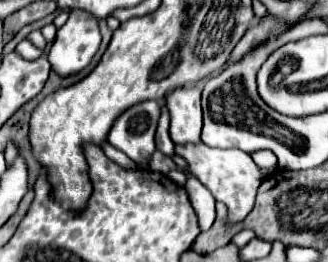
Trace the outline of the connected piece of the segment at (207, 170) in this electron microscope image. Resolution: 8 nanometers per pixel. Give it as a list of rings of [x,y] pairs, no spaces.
[[[184,145],[176,147],[176,155],[184,157],[188,161],[190,173],[194,173],[212,191],[214,199],[222,201],[228,207],[226,221],[230,225],[240,223],[252,211],[256,189],[260,187],[262,177],[258,165],[248,153],[240,149],[212,149],[208,145]]]

